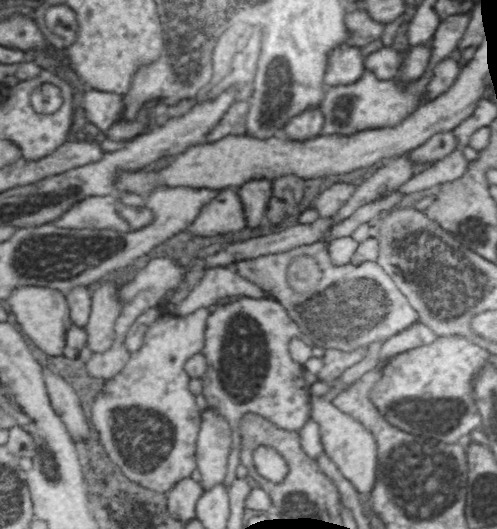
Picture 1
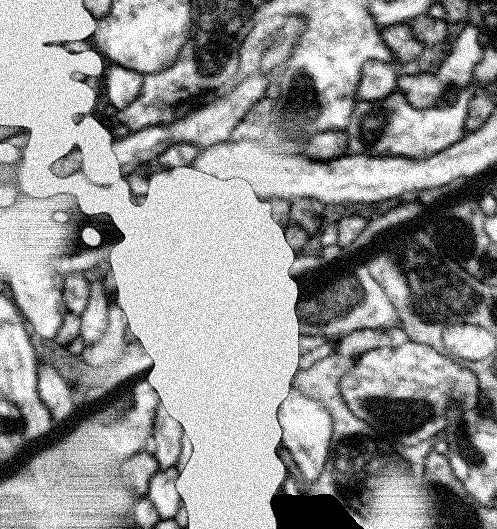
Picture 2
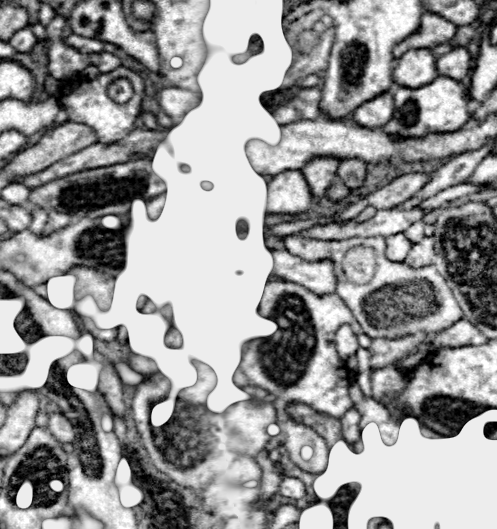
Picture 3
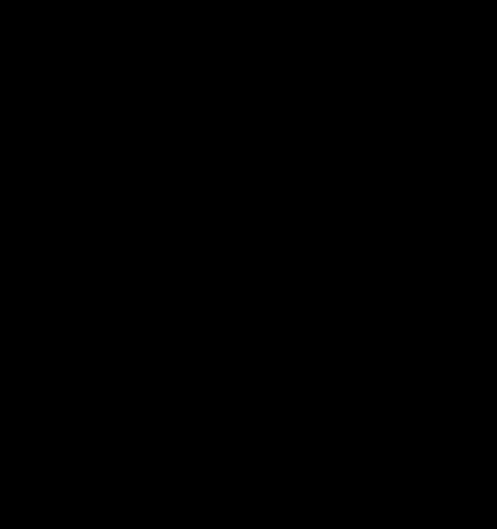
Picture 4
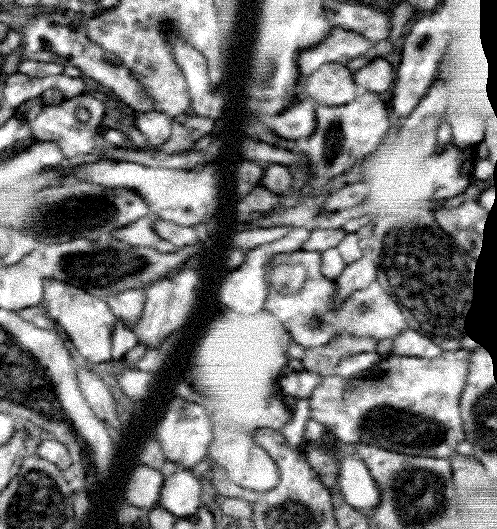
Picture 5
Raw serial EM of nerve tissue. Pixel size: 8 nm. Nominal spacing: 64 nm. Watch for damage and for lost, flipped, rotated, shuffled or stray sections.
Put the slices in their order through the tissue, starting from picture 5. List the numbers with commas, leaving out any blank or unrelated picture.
5, 3, 1, 2

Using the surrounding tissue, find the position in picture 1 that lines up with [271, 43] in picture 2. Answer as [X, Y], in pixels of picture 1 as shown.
[243, 46]

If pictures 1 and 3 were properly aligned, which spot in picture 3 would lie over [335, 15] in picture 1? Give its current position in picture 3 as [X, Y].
[416, 10]

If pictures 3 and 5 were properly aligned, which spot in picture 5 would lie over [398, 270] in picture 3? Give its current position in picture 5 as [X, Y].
[335, 284]

